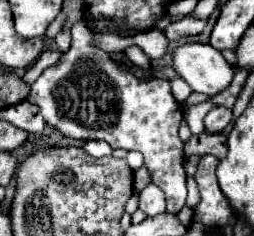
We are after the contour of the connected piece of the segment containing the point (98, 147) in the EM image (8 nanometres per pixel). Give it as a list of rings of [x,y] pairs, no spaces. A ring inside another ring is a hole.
[[[85,141],[85,143],[83,143],[83,149],[85,149],[89,155],[95,155],[95,157],[111,155],[111,151],[113,151],[105,141]]]

